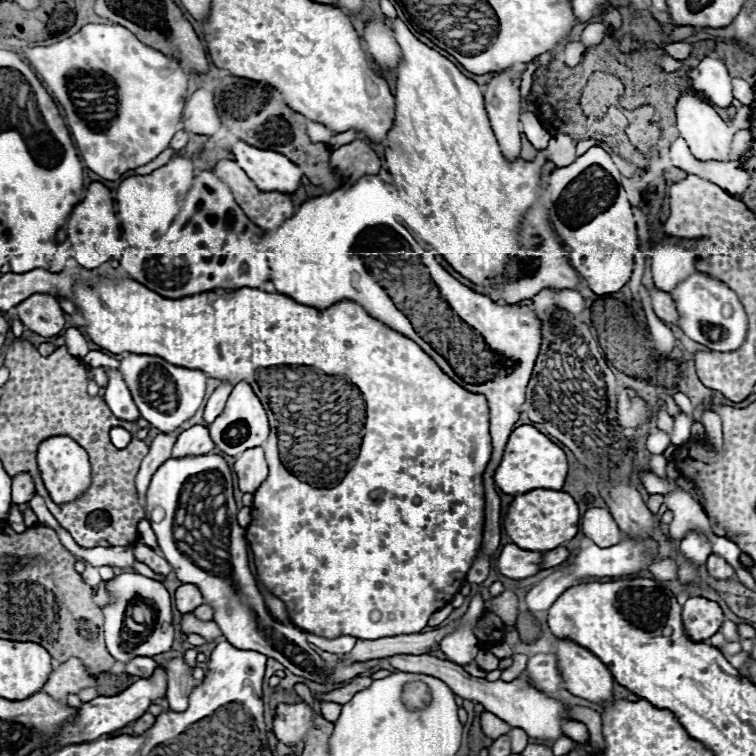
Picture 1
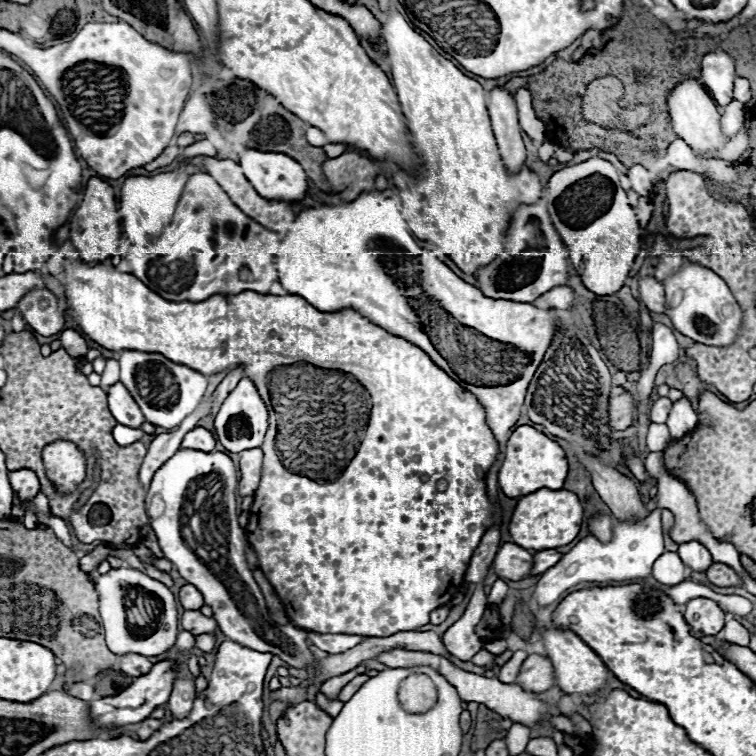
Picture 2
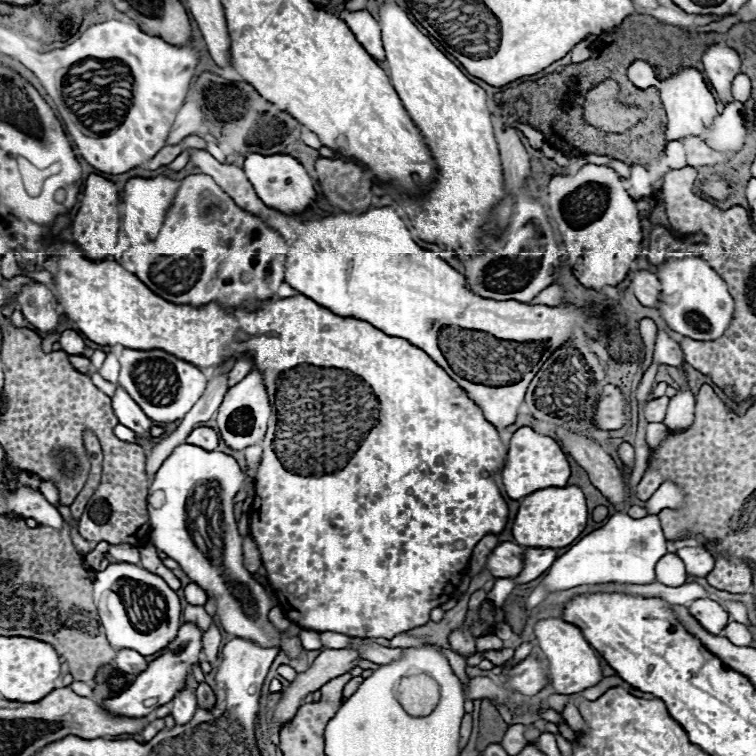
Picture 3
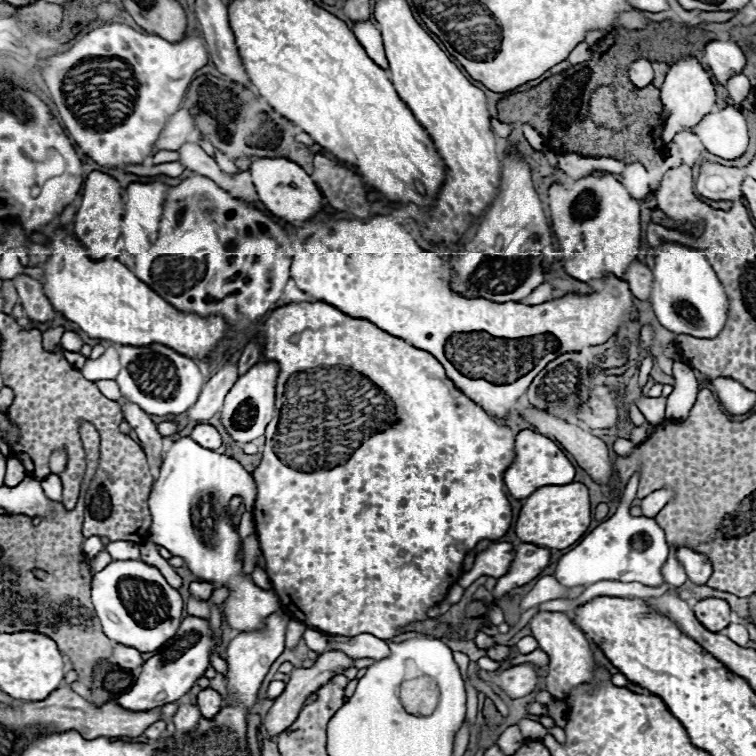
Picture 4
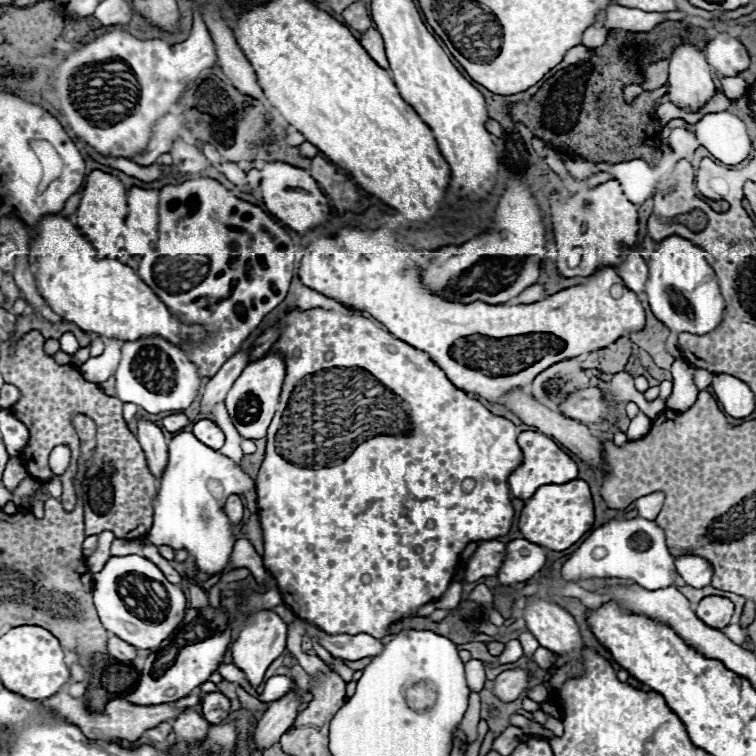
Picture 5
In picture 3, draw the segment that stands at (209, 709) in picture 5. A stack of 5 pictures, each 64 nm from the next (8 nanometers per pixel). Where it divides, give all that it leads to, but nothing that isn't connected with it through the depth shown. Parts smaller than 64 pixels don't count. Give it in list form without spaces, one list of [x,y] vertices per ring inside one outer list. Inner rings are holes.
[[[200,684],[198,686],[196,698],[198,698],[200,708],[204,708],[204,710],[212,710],[216,706],[216,694],[214,694],[214,690],[208,684]]]

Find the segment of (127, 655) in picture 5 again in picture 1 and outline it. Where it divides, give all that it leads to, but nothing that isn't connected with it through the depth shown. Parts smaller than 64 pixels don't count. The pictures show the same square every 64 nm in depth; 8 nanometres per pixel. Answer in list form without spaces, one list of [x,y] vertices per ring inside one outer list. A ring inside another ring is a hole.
[[[136,656],[136,658],[132,658],[130,662],[124,664],[124,670],[126,670],[126,674],[130,674],[130,676],[148,678],[148,676],[152,676],[152,672],[156,670],[156,666],[158,666],[158,664],[156,664],[152,658]]]

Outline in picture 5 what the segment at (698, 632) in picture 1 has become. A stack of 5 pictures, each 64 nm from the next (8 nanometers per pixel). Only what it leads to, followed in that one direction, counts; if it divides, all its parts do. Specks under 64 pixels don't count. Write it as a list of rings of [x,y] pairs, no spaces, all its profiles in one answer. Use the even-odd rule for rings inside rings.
[[[706,596],[700,600],[696,614],[704,624],[720,630],[730,624],[730,618],[734,614],[734,604],[722,596]]]

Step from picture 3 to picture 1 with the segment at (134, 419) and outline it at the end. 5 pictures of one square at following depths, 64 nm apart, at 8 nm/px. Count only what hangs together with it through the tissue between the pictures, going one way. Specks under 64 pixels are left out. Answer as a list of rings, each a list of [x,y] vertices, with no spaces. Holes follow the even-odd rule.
[[[108,370],[108,378],[110,378],[110,382],[108,382],[108,388],[104,392],[104,400],[110,406],[112,414],[120,420],[136,422],[140,418],[140,412],[130,396],[128,386],[124,384],[124,378],[120,376],[118,370]]]

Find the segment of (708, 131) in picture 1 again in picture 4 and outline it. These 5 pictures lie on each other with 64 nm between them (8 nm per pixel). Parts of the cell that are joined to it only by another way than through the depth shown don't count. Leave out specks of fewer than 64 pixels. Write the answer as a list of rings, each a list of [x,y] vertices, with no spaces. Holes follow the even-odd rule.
[[[684,56],[680,60],[676,60],[668,74],[666,80],[662,84],[662,104],[670,110],[670,116],[664,124],[664,132],[662,132],[662,140],[668,144],[672,142],[674,134],[680,130],[688,130],[692,132],[692,128],[708,114],[714,110],[716,106],[716,94],[714,94],[714,84],[710,80],[710,74],[704,70],[704,66],[700,64],[698,58],[694,56]]]

